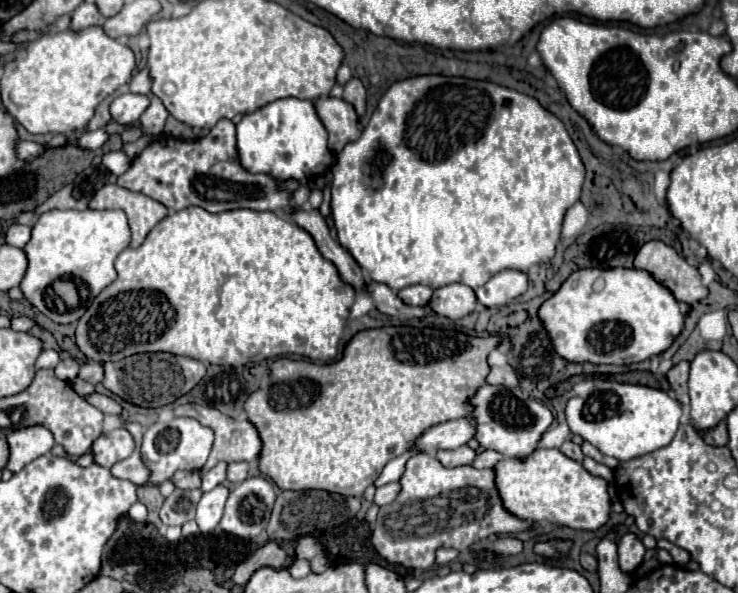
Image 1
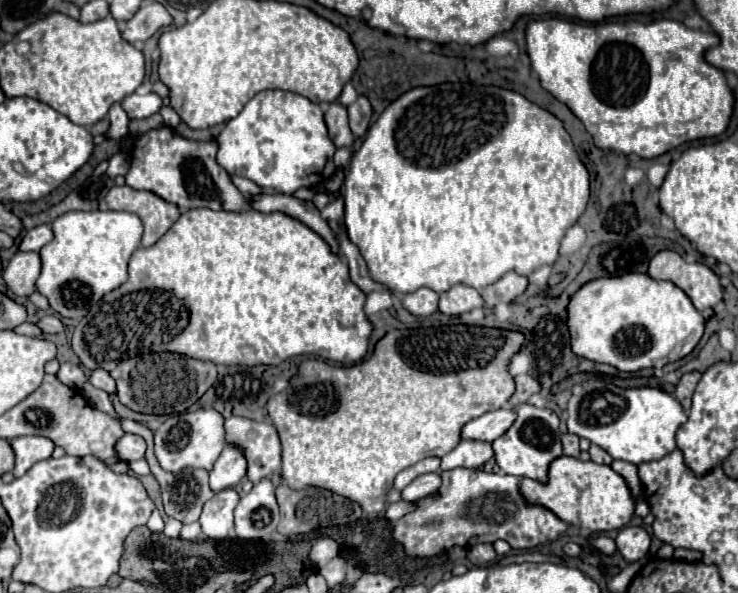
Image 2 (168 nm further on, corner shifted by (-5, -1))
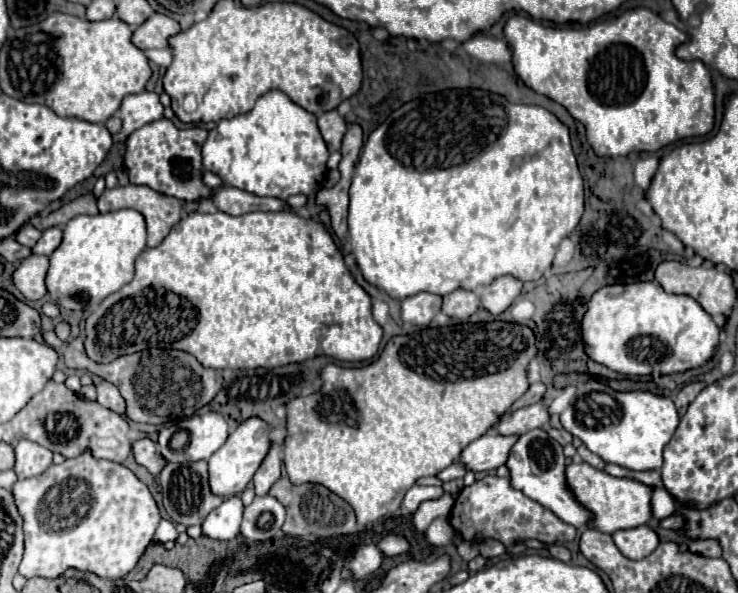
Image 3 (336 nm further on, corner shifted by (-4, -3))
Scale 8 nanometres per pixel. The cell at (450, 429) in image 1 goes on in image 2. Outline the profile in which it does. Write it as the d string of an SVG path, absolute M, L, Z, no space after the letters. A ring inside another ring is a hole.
M497 409L489 411L481 417L471 419L469 423L463 425L461 429L461 439L471 439L471 441L495 441L511 423L515 421L515 411L511 409Z

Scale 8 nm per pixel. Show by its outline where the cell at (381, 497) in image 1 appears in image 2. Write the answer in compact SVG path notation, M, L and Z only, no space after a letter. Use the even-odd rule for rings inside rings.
M439 471L435 473L427 473L427 475L421 475L417 479L413 479L403 491L401 491L401 499L403 501L415 501L423 495L429 495L433 491L439 489Z

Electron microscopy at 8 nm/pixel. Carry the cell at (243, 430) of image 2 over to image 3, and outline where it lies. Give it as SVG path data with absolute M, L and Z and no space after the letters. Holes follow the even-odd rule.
M274 441L270 453L266 455L266 459L262 461L258 473L254 475L254 487L256 487L256 495L268 495L270 487L280 479L280 471L282 471L282 459L280 459L280 445Z

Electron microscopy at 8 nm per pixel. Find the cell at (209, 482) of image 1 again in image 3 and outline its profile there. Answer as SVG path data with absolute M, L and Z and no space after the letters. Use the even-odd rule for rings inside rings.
M248 417L246 421L242 421L228 437L228 441L208 459L208 471L210 471L210 487L214 495L220 497L232 497L232 495L240 495L248 483L252 481L254 473L258 471L260 463L264 461L264 457L268 455L272 445L270 439L270 427L266 421L262 421L260 417Z

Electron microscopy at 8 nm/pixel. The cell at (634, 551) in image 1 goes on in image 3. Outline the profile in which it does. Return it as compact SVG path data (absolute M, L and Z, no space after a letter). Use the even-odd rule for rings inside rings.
M648 525L616 531L612 535L616 547L630 559L644 559L658 547L658 535Z

